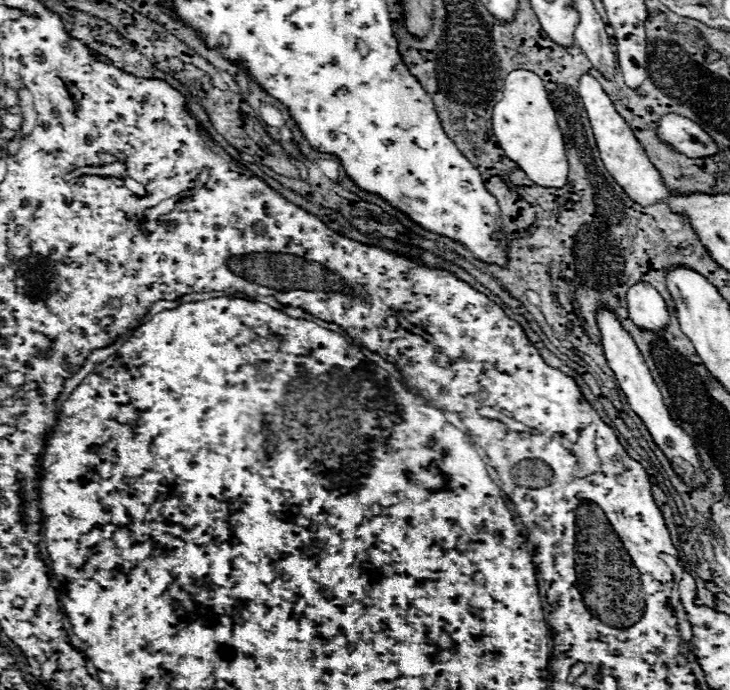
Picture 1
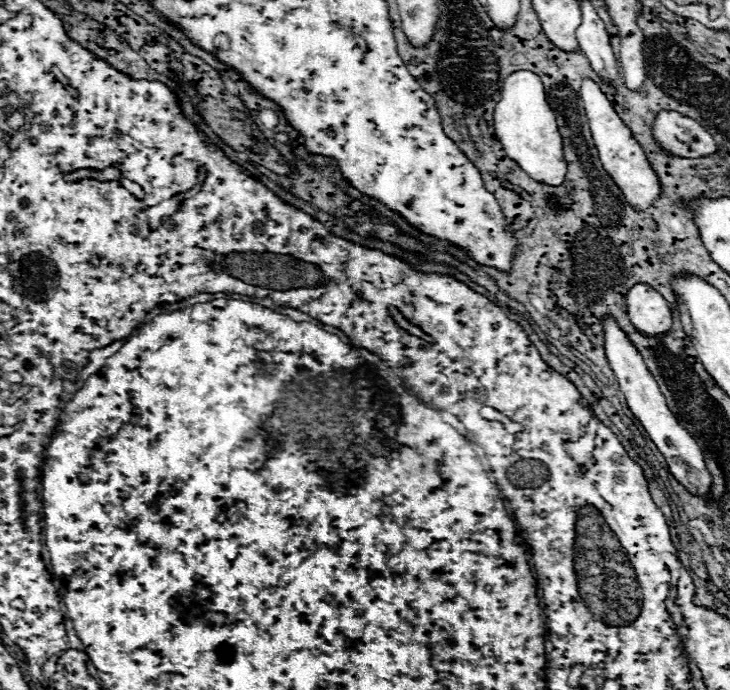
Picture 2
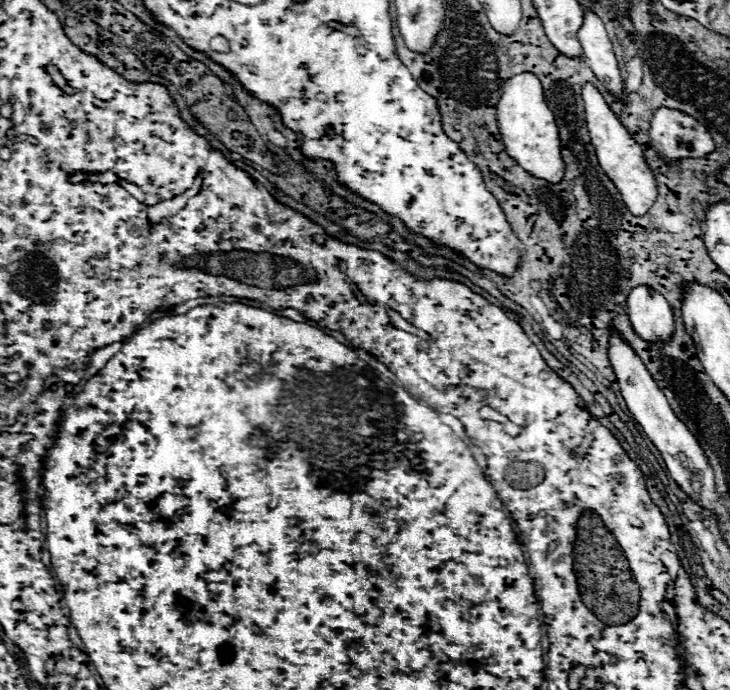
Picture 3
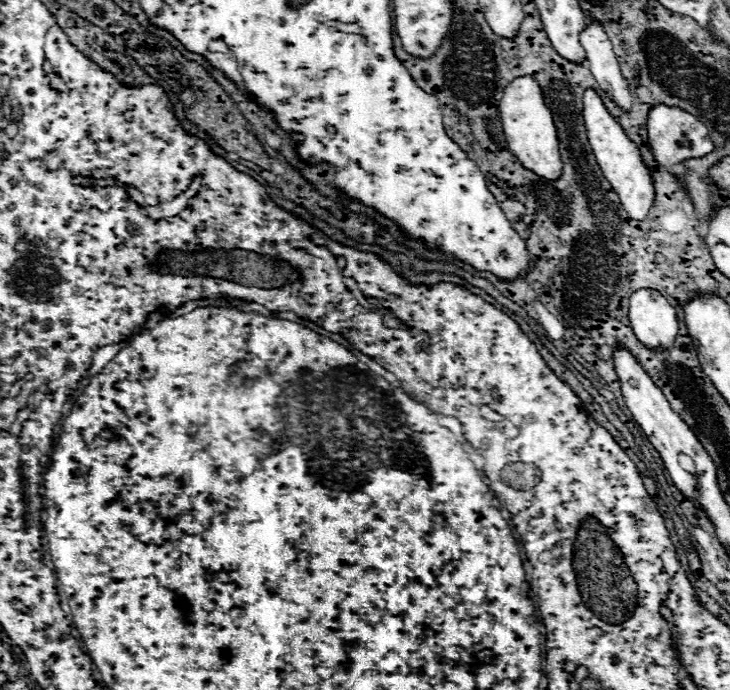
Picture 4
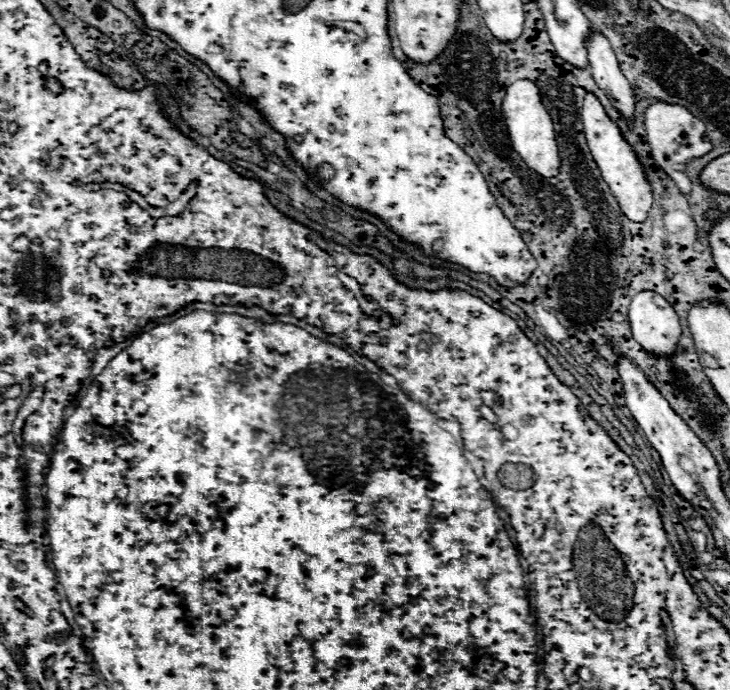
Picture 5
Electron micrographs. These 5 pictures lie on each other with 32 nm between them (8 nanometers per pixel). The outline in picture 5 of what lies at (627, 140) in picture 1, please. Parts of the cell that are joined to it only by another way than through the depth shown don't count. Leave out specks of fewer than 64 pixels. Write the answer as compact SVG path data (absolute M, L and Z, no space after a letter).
M588 94L584 98L584 108L580 110L580 116L582 116L584 136L586 136L586 144L590 148L590 154L594 158L594 162L598 164L602 180L606 180L610 192L614 192L624 216L632 222L646 220L648 210L652 206L652 192L650 192L650 184L646 182L644 170L642 170L640 162L636 160L632 146L622 138L618 126L608 118L602 104L592 94Z

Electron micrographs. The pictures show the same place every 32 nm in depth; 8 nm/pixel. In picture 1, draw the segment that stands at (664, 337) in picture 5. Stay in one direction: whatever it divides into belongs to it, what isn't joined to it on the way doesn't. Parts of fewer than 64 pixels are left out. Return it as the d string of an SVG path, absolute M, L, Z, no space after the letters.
M646 282L634 284L628 294L628 314L638 328L646 328L650 332L660 332L662 328L668 326L670 314L664 298Z

